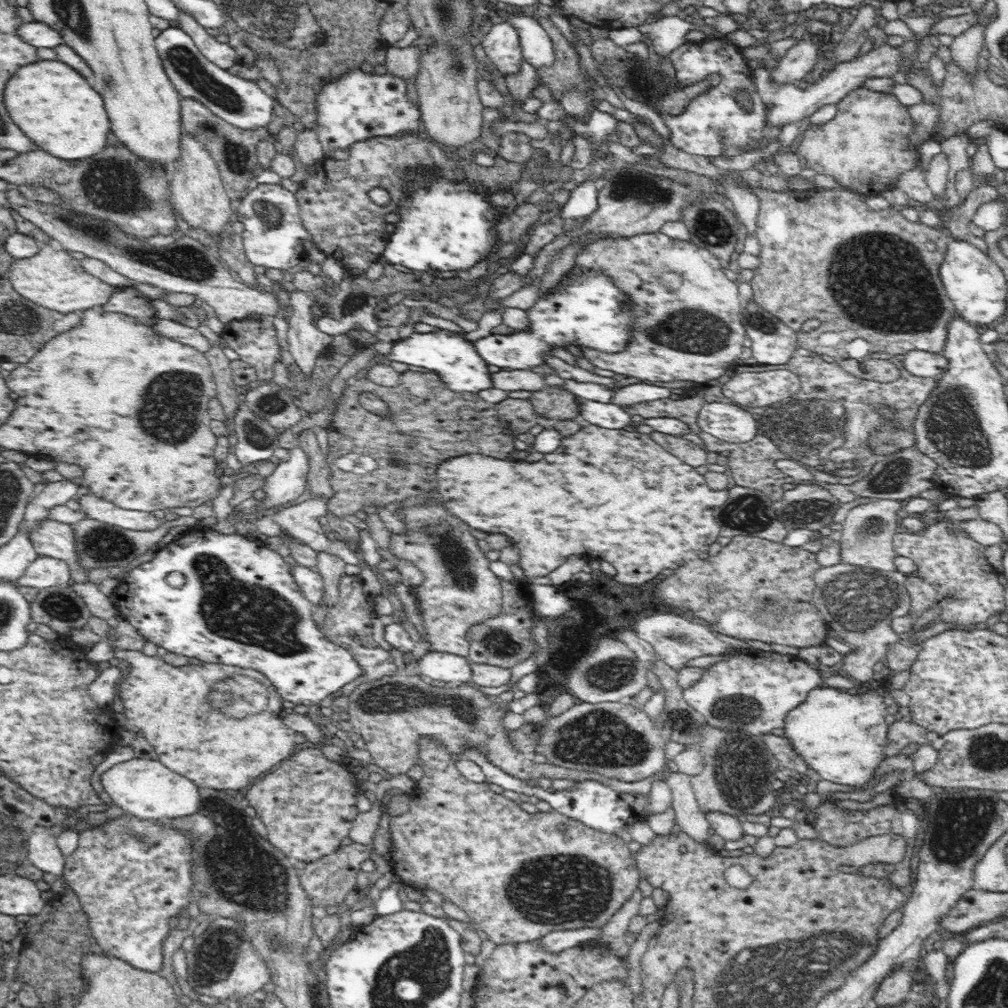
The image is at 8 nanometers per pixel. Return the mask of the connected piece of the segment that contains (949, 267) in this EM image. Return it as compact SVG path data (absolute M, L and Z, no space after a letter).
M952 239L940 265L939 276L959 316L971 325L996 322L1006 312L1006 278L1000 267L984 251L966 240Z

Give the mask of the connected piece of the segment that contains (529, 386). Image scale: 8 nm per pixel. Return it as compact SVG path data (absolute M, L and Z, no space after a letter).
M508 370L502 372L491 373L492 386L506 390L506 392L514 392L514 390L544 390L549 385L544 381L544 377L530 370Z

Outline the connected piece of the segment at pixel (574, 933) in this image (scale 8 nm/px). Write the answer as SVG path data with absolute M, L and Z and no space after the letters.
M598 926L598 928L576 928L576 930L556 930L546 934L538 942L542 945L542 949L546 949L550 953L560 953L586 941L593 941L593 938L602 939L602 934L602 926Z

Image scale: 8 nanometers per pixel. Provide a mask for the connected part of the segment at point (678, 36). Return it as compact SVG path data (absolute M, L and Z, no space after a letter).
M665 16L641 25L639 30L647 34L648 43L652 43L653 54L660 60L668 59L670 54L686 41L686 34L697 26L689 19L679 16Z

